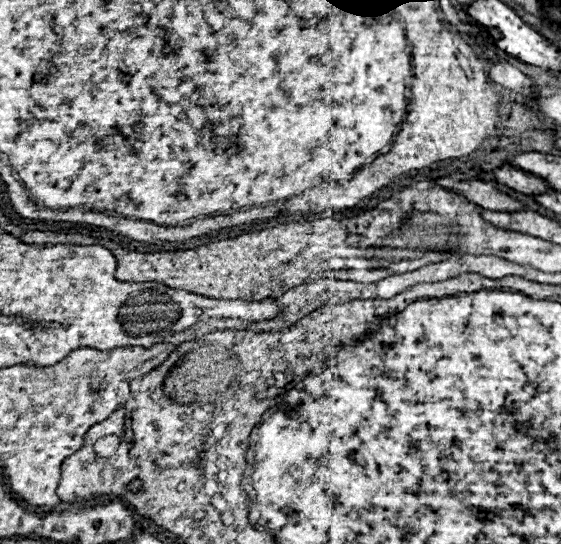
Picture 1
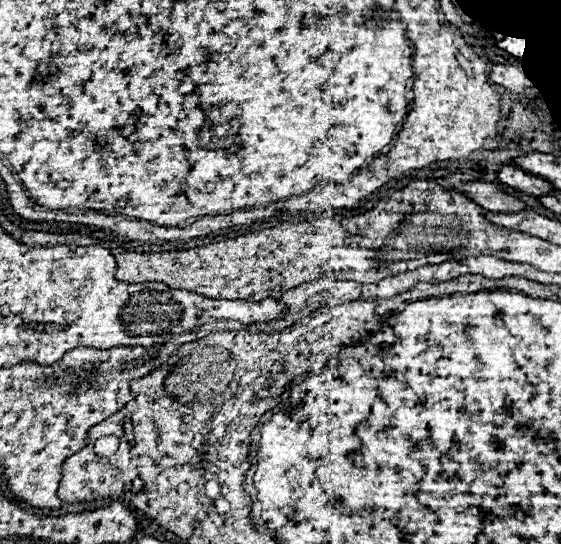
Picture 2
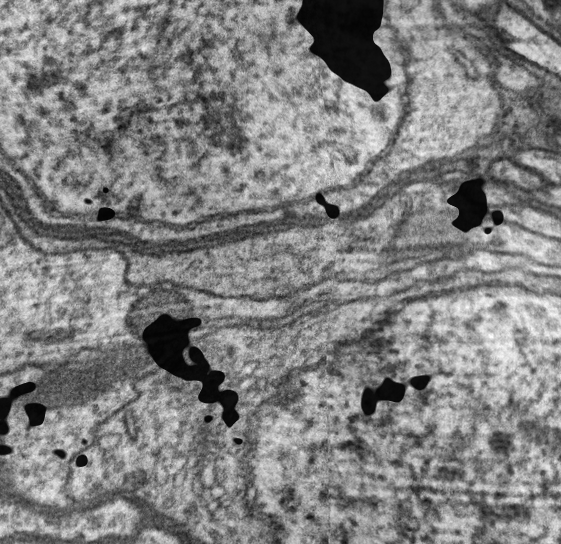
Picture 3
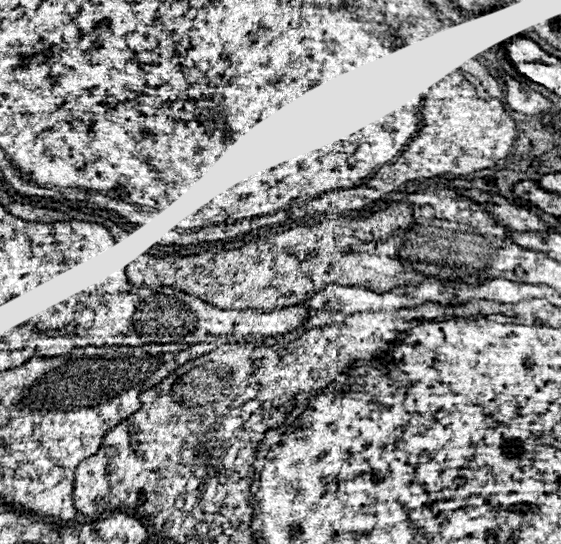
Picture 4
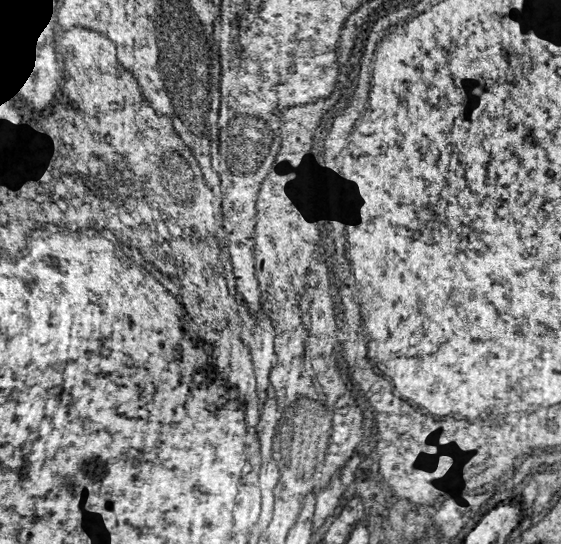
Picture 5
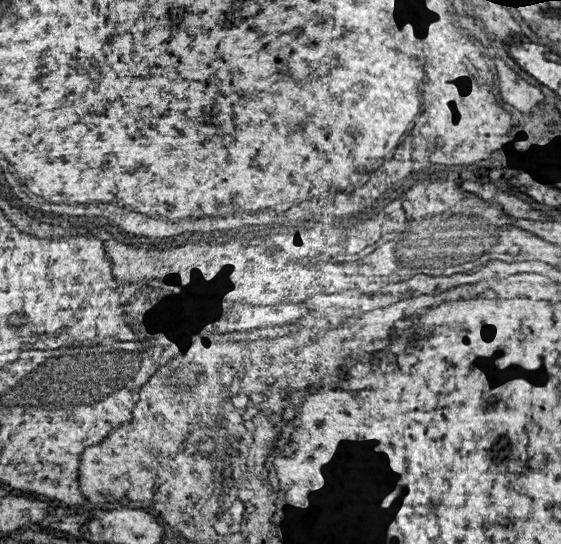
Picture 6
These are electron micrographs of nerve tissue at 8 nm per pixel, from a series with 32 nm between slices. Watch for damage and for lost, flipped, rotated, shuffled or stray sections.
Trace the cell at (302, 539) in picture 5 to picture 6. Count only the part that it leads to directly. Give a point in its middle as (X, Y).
(558, 233)

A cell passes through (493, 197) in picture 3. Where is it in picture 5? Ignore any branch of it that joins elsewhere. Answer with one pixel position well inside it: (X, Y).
(327, 500)

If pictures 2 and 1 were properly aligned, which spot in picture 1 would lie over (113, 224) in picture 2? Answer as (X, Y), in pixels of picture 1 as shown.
(113, 224)

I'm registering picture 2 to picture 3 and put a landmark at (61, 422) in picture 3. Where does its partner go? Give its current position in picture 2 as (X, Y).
(55, 421)

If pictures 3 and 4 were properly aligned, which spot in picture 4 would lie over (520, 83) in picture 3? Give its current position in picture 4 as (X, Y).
(528, 104)

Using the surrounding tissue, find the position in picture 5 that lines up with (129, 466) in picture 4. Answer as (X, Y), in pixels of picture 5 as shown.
(104, 95)

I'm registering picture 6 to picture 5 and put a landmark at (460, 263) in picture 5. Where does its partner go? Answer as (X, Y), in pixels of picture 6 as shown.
(247, 88)

